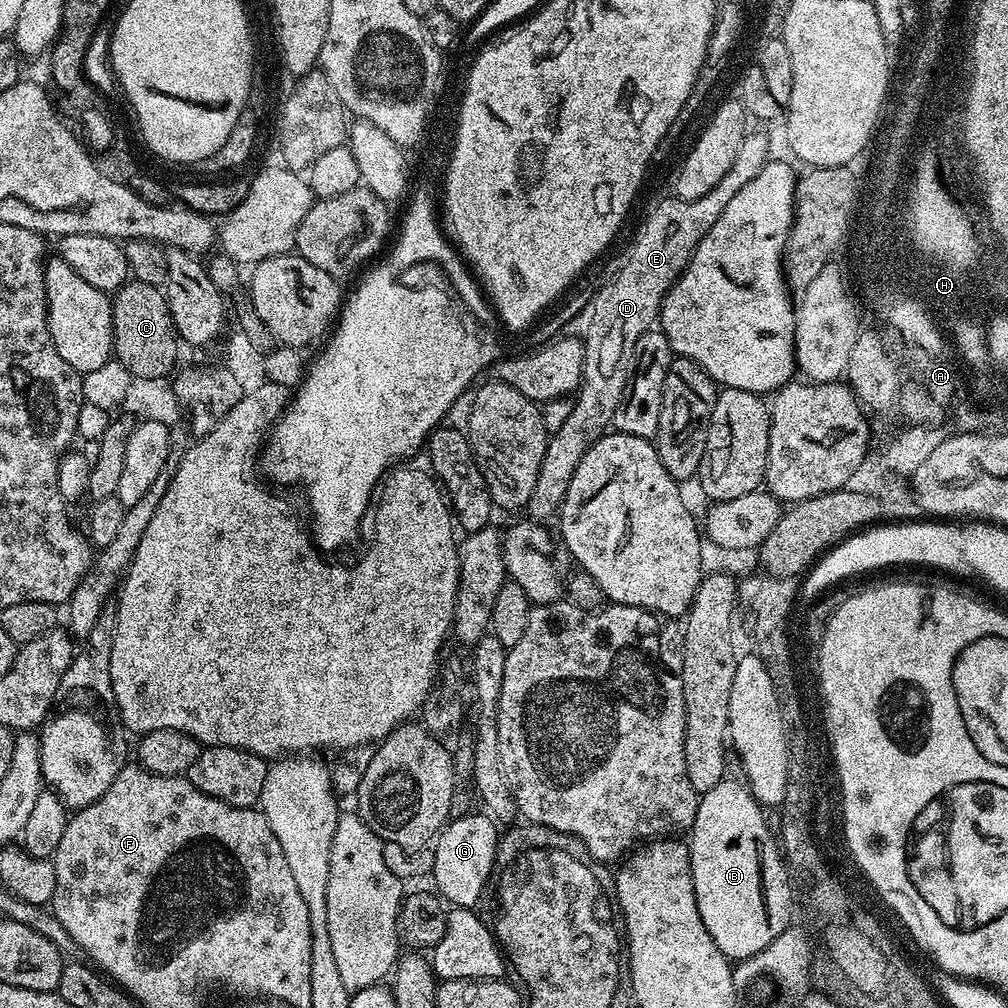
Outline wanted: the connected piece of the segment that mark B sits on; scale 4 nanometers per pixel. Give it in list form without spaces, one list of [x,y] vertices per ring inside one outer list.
[[[726,778],[722,782],[718,782],[718,786],[714,786],[714,790],[703,793],[703,795],[700,796],[700,805],[698,806],[696,817],[690,829],[690,837],[692,836],[692,840],[689,839],[687,841],[688,853],[690,854],[690,866],[692,867],[692,881],[694,882],[694,894],[696,895],[696,907],[700,909],[702,922],[706,926],[710,938],[714,938],[718,950],[722,950],[722,954],[732,962],[739,962],[750,958],[754,954],[758,954],[758,950],[766,950],[766,946],[770,946],[770,942],[774,942],[774,938],[778,938],[778,934],[785,932],[793,923],[791,884],[793,881],[790,879],[790,873],[786,867],[782,849],[777,837],[774,835],[773,829],[771,832],[771,830],[768,829],[767,822],[764,821],[764,815],[766,815],[765,809],[754,799],[747,787],[745,787],[739,779],[737,780],[738,781],[732,780],[732,778]]]

